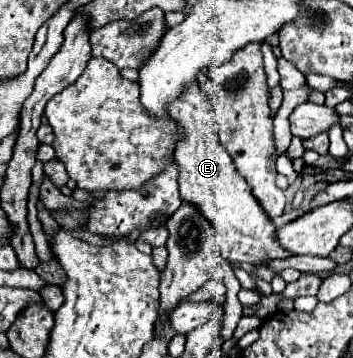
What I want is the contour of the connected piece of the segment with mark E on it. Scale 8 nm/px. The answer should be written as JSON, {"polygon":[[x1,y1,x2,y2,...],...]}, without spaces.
{"polygon":[[197,82,191,84,191,88,187,88,187,92,183,92,175,104,171,104,169,116,175,118,187,134,181,138,175,150,181,200,199,208,199,212,211,222,223,258,233,262,249,262,253,266,263,266,275,258,289,258,291,252,287,252,275,240,277,228,273,226,271,218,263,212,259,202,255,202,251,186,239,174,225,148,219,144,215,108,209,96,201,92]]}

